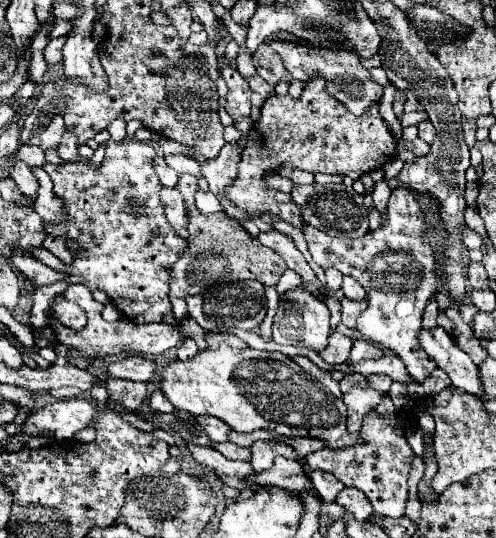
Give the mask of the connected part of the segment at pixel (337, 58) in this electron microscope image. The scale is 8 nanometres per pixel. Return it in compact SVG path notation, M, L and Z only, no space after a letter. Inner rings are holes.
M272 42L270 46L282 56L284 66L294 80L300 80L302 84L314 80L314 76L326 80L326 92L334 96L338 102L342 102L342 106L346 106L346 110L350 110L354 116L366 114L366 110L370 110L372 104L378 104L384 96L384 88L372 80L370 72L360 64L360 58L354 52L328 48L324 50L292 42Z

